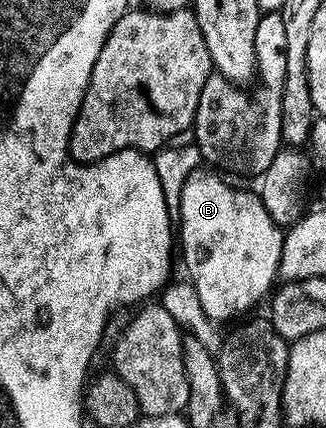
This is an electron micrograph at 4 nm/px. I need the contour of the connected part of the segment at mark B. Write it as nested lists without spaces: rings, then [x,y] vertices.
[[[210,169],[193,171],[188,181],[184,181],[182,195],[176,204],[176,219],[177,222],[178,219],[182,222],[180,251],[182,247],[182,259],[186,262],[187,273],[190,274],[187,275],[188,281],[196,289],[196,297],[200,297],[203,313],[211,321],[234,318],[237,320],[250,313],[245,311],[252,310],[262,298],[266,299],[271,294],[275,286],[274,279],[279,278],[278,266],[284,238],[283,228],[274,223],[268,215],[258,193],[253,190],[245,191],[242,187],[233,187],[221,177],[223,178],[221,174]]]

